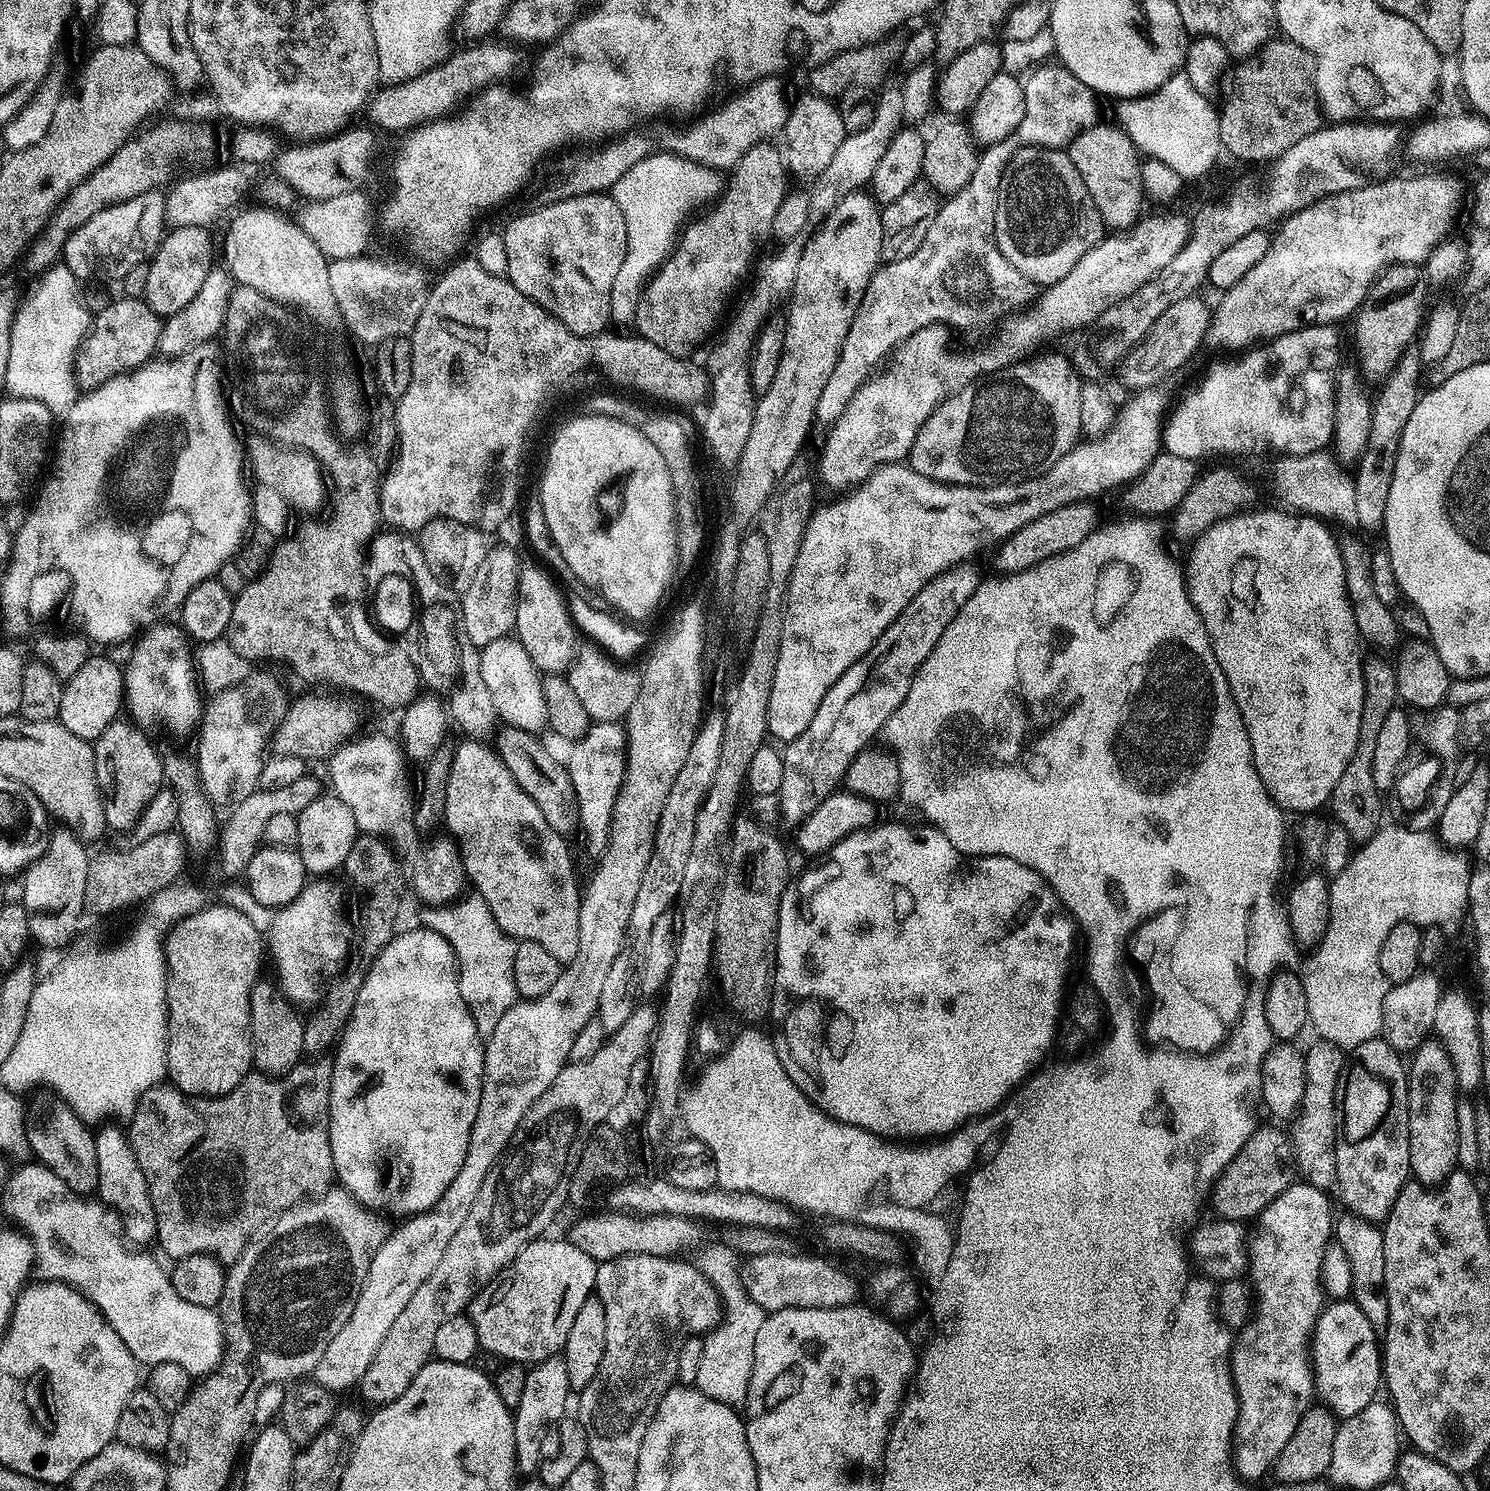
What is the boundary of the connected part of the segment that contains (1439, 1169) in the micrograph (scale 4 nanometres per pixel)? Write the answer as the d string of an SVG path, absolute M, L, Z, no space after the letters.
M1429 1038L1411 1053L1408 1073L1408 1145L1410 1146L1411 1175L1415 1183L1425 1186L1439 1186L1448 1179L1450 1173L1457 1171L1458 1165L1458 1087L1454 1066L1447 1052L1437 1039Z

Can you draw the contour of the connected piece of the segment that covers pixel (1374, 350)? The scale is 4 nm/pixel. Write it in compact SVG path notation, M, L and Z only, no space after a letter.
M1393 264L1376 279L1376 283L1368 289L1368 297L1364 299L1358 311L1355 313L1356 320L1356 360L1360 363L1359 375L1368 380L1383 382L1391 375L1395 366L1404 357L1404 353L1413 347L1418 333L1426 317L1426 305L1424 299L1428 296L1430 281L1425 269L1418 264Z

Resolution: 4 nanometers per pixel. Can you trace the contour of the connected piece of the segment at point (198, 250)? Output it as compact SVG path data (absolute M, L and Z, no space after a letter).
M202 225L182 226L172 228L161 240L158 250L147 261L149 266L149 278L147 279L143 299L147 300L152 309L162 318L167 318L178 314L182 306L187 306L198 294L202 286L202 281L206 279L206 274L214 266L212 260L218 256L218 248L212 245L211 231Z

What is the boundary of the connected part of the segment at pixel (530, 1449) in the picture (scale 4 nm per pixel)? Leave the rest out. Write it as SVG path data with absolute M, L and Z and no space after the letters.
M552 1356L548 1360L531 1365L526 1374L526 1387L522 1390L522 1398L514 1409L514 1446L516 1447L516 1462L519 1471L532 1474L546 1455L544 1439L549 1439L550 1433L565 1419L568 1408L568 1375L566 1366L560 1356Z

